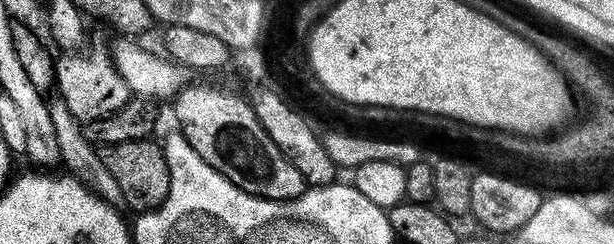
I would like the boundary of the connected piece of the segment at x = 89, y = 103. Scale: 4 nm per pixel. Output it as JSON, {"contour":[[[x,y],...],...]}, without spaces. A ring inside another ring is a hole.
{"contour":[[[96,45],[89,53],[85,51],[68,51],[55,58],[55,88],[58,95],[70,107],[70,115],[74,115],[81,123],[97,121],[122,106],[130,100],[130,90],[126,79],[116,70],[115,60]],[[60,88],[60,89],[59,89]]]}

